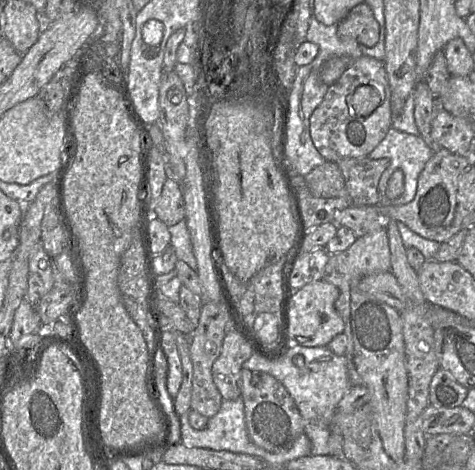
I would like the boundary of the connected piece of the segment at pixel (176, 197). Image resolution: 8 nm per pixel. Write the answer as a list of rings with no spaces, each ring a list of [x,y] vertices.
[[[168,177],[155,207],[155,217],[170,227],[185,218],[185,203],[180,183]]]

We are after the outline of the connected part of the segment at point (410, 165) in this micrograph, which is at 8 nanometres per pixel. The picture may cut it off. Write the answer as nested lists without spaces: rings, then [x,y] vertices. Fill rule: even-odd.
[[[391,127],[385,138],[368,154],[371,159],[389,161],[378,183],[382,201],[396,205],[411,202],[417,192],[420,174],[434,153],[420,135],[408,134]],[[396,170],[404,173],[404,192],[399,198],[390,200],[386,198],[386,190],[388,181]]]

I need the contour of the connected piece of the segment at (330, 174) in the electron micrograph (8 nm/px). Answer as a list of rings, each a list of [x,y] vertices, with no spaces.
[[[335,162],[316,166],[305,177],[308,191],[319,198],[345,198],[351,200],[345,187],[342,172]]]

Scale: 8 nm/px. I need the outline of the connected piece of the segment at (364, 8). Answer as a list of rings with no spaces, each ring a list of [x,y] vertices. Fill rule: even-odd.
[[[363,2],[337,24],[337,34],[340,39],[355,39],[361,45],[374,47],[379,40],[380,27],[370,6]]]

